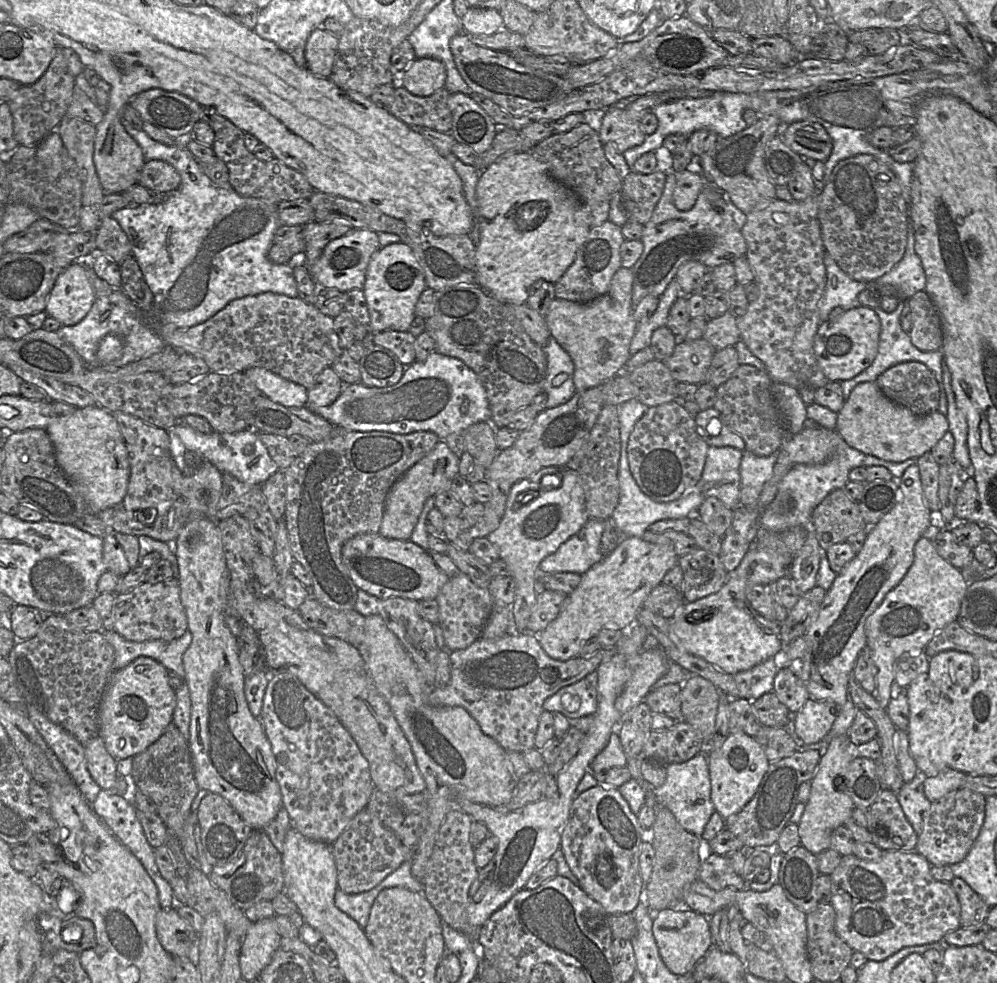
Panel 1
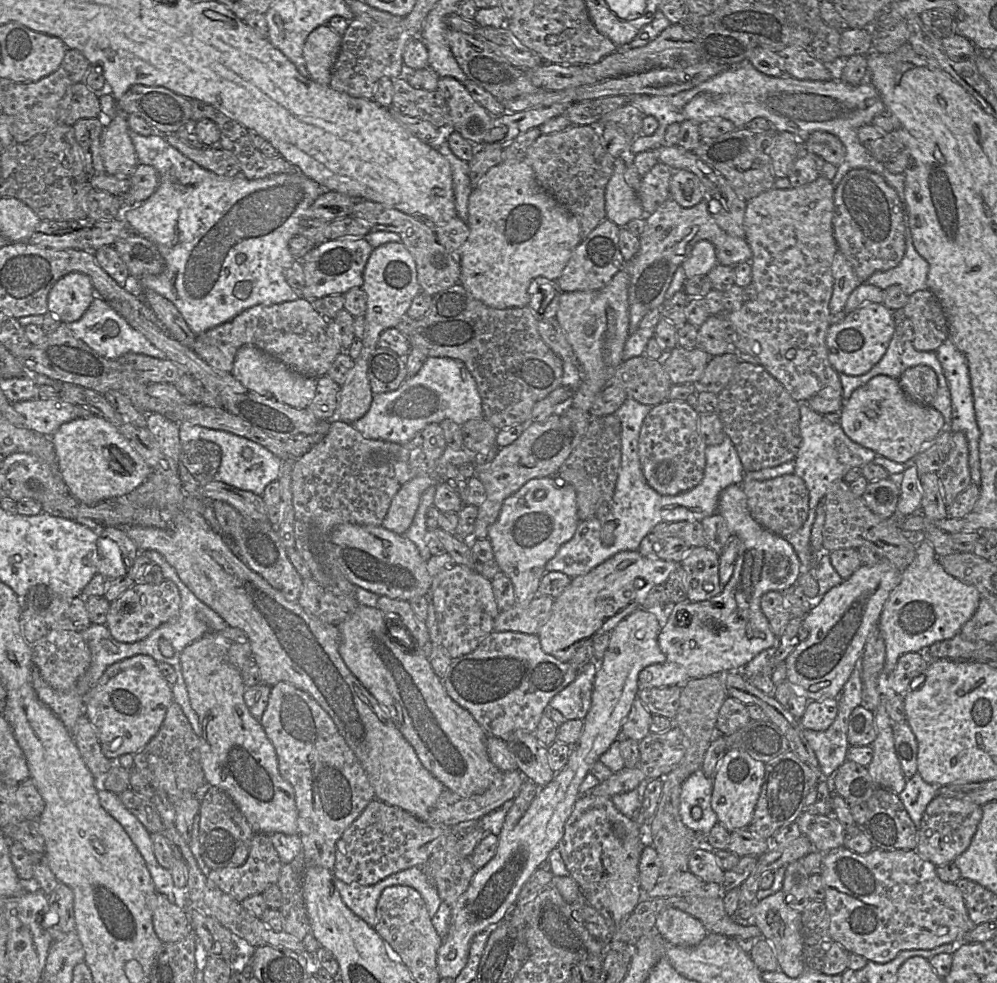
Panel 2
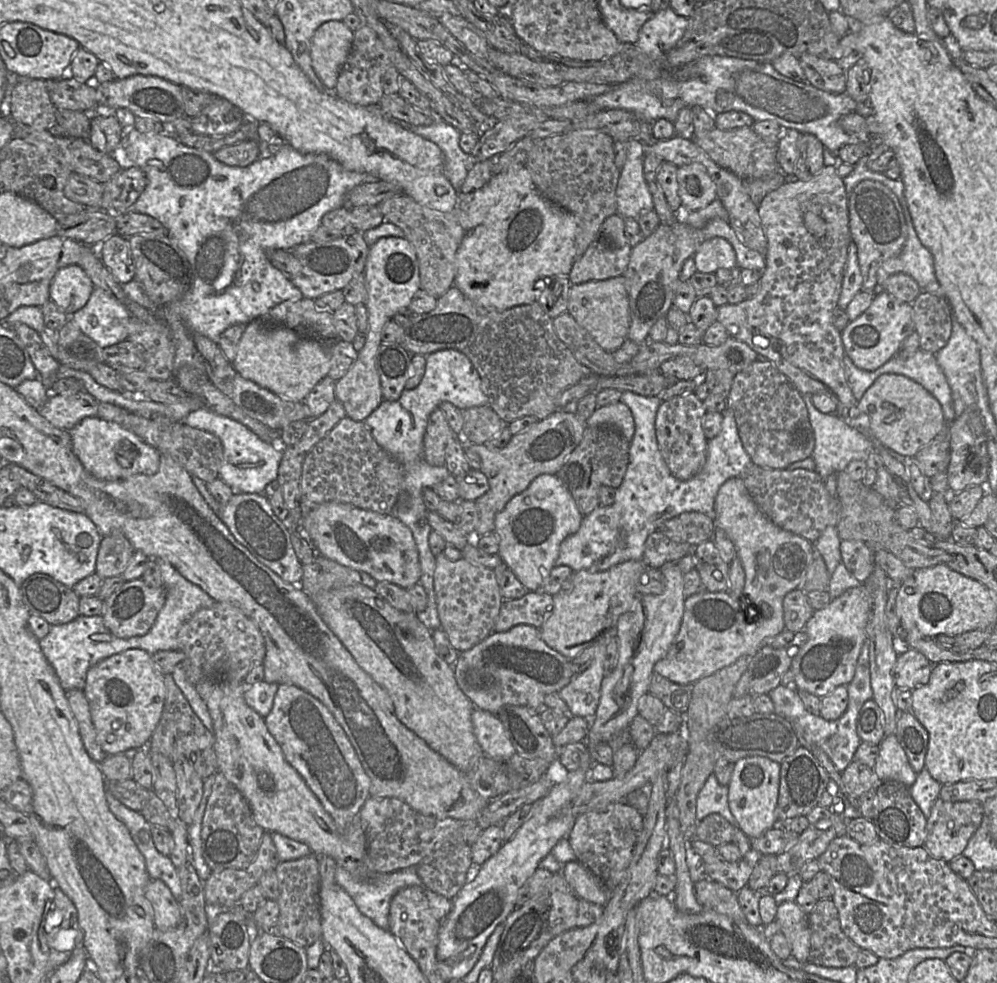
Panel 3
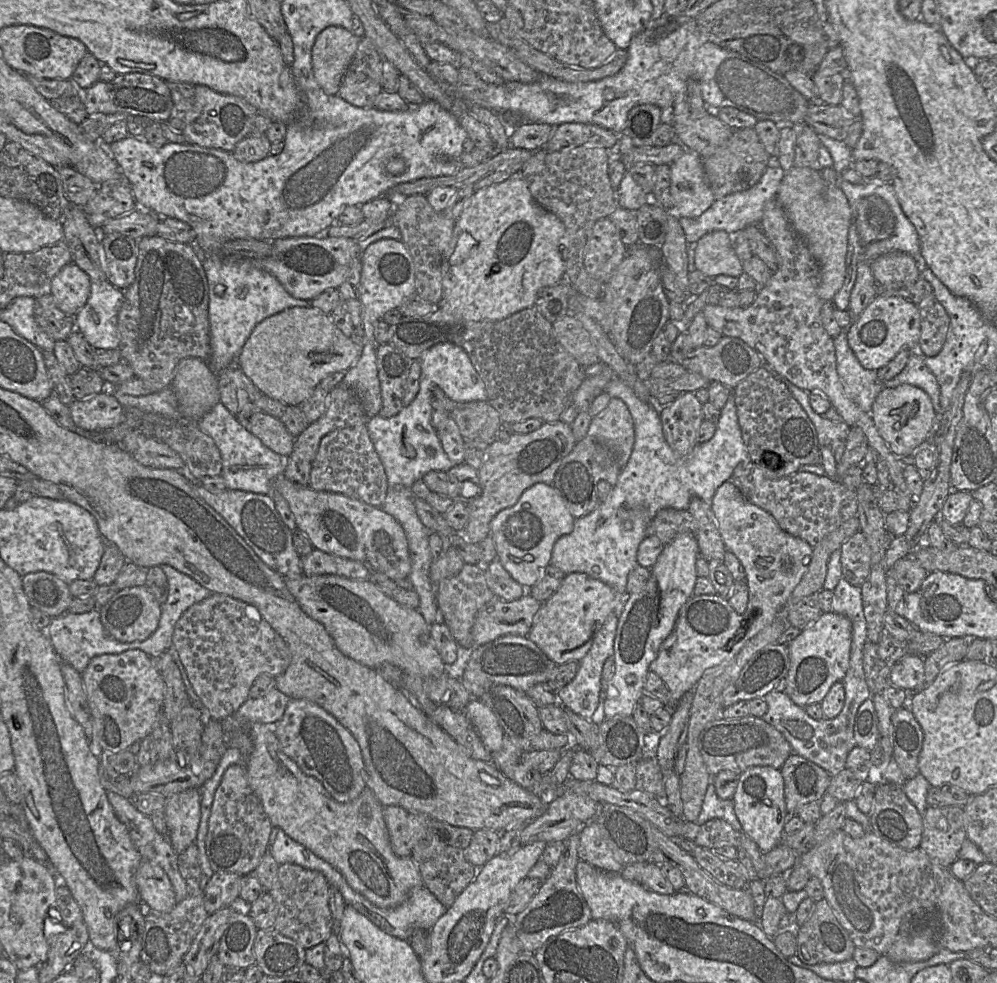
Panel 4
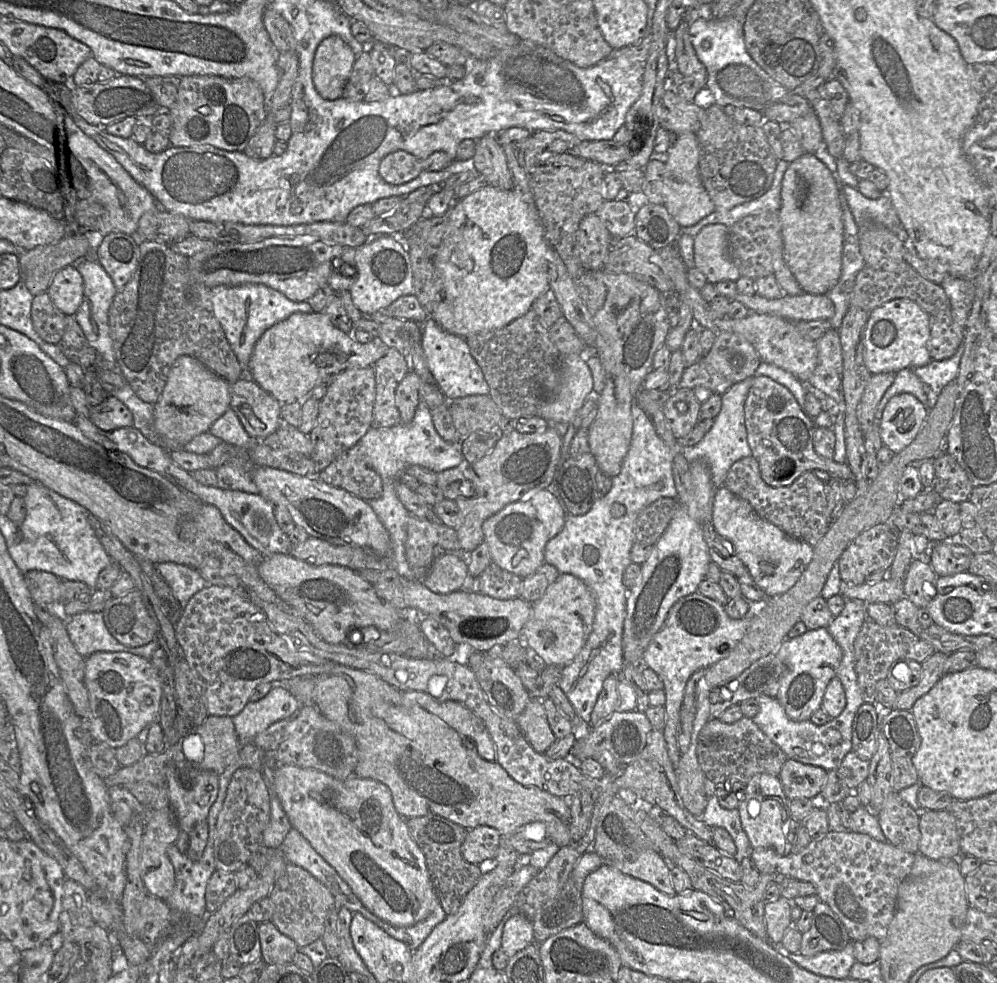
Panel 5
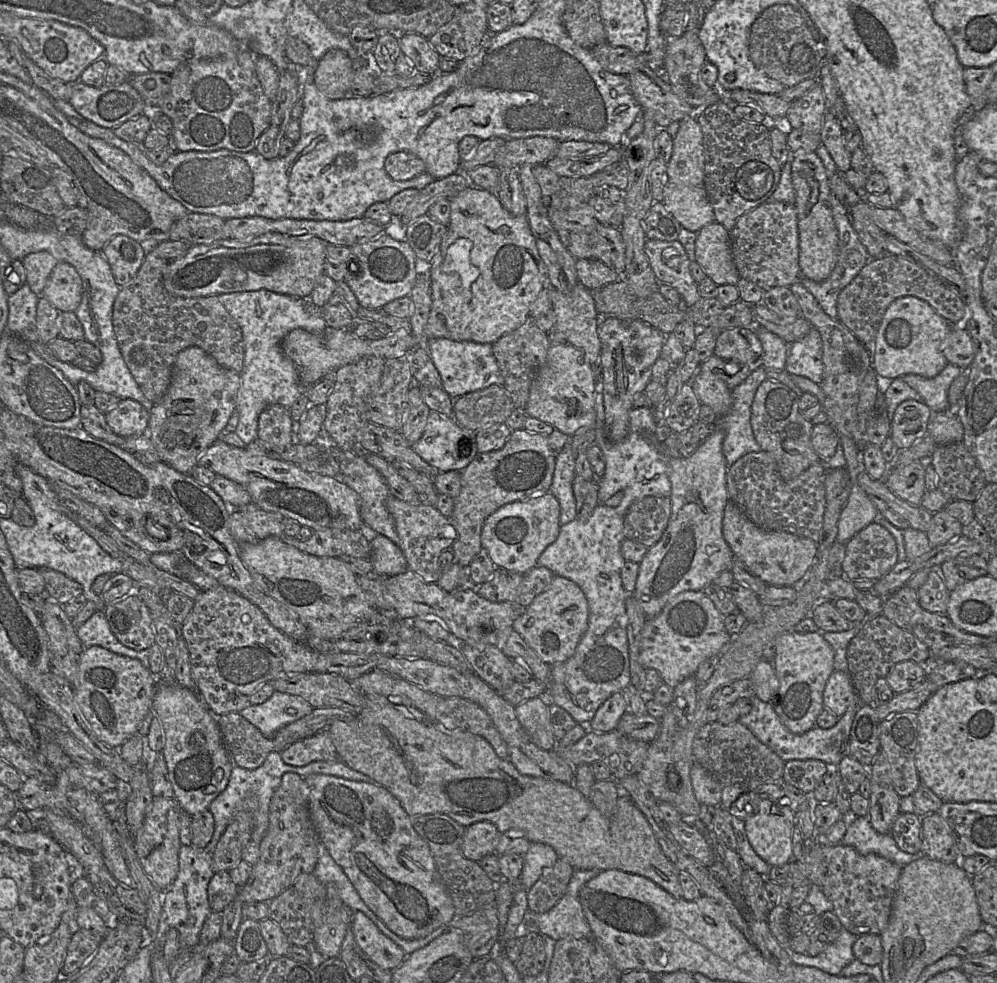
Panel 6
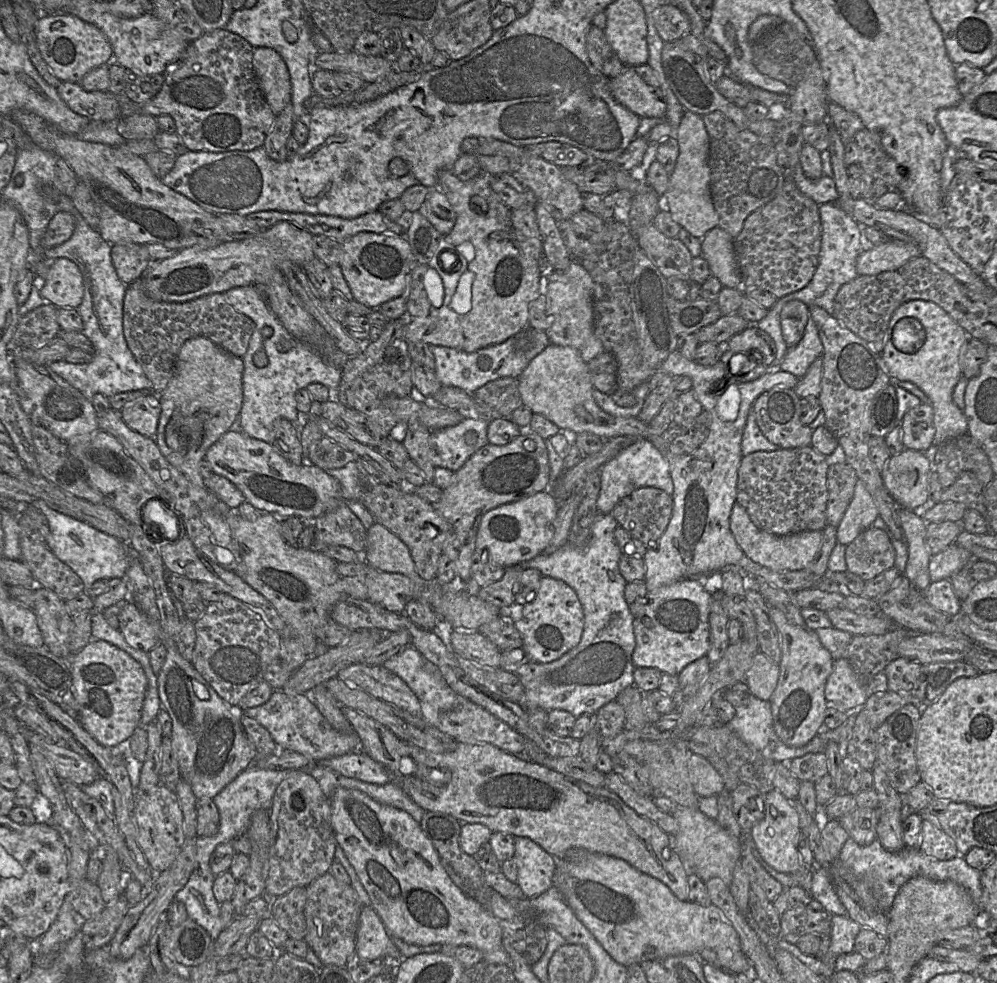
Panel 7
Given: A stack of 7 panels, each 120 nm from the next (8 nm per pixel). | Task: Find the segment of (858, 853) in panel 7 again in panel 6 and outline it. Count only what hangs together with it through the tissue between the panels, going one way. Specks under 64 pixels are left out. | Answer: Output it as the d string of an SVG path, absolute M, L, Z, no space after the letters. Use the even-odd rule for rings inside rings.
M853 815L841 842L853 847L861 855L876 854L901 868L919 859L921 853L909 854L900 850L891 834L880 834L871 825L868 816Z

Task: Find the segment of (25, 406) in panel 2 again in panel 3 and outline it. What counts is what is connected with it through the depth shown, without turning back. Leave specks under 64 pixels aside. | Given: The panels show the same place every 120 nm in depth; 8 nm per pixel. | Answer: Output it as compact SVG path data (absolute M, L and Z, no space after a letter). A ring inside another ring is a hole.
M81 391L70 396L50 395L47 402L36 409L50 424L70 431L87 417L96 417L99 402L89 393Z

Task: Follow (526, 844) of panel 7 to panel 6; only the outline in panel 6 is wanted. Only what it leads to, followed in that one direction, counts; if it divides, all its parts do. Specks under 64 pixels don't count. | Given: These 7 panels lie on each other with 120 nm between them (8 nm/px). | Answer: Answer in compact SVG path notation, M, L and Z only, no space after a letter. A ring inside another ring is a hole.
M537 842L531 843L522 858L523 868L519 877L519 887L528 892L540 878L543 869L552 867L559 857L550 845Z

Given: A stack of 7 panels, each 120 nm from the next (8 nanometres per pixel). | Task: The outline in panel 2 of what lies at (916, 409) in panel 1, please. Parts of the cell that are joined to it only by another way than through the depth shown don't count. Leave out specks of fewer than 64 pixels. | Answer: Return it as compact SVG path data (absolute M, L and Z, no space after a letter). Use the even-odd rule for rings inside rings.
M928 366L906 369L898 378L898 383L912 401L927 406L931 406L938 390L937 376Z

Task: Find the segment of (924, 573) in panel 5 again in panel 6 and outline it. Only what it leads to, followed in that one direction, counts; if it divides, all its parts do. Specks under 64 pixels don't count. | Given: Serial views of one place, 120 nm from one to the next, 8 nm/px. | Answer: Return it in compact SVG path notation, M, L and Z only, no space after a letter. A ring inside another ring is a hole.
M940 566L930 568L926 582L917 590L921 607L929 612L946 614L949 593Z

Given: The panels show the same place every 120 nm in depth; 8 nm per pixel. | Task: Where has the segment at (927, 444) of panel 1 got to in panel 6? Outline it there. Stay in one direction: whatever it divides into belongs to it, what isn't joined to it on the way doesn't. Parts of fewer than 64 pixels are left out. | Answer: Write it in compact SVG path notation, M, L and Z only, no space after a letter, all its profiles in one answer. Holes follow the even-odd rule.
M905 400L894 412L890 437L899 449L909 448L928 433L928 424L934 412L923 402Z

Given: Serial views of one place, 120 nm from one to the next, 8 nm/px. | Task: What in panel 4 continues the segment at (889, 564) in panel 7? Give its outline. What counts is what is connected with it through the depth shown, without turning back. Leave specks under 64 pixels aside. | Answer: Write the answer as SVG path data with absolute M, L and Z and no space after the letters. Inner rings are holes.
M856 532L841 546L842 576L853 586L862 587L871 570L871 549L860 532Z

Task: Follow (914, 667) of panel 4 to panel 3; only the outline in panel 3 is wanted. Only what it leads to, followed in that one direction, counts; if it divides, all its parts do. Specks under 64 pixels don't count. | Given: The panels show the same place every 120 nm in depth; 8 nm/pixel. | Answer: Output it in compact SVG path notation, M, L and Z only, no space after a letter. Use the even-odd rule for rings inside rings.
M908 649L897 657L893 667L895 687L912 691L925 685L933 666L923 654Z

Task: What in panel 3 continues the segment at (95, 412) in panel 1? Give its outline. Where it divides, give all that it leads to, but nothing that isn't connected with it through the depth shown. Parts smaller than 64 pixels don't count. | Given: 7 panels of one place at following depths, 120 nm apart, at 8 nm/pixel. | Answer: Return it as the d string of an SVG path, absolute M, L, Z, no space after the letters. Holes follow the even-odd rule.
M87 417L78 422L69 433L74 454L85 470L97 479L116 481L136 474L153 475L159 469L159 451L117 423Z

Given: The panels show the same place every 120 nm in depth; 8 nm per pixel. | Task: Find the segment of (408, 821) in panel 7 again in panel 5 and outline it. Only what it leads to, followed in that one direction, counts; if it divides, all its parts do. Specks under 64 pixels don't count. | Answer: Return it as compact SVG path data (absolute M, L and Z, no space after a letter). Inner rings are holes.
M276 765L271 789L291 827L331 865L374 915L396 927L424 920L438 902L423 852L396 811L389 788L375 780L338 780L315 769Z

